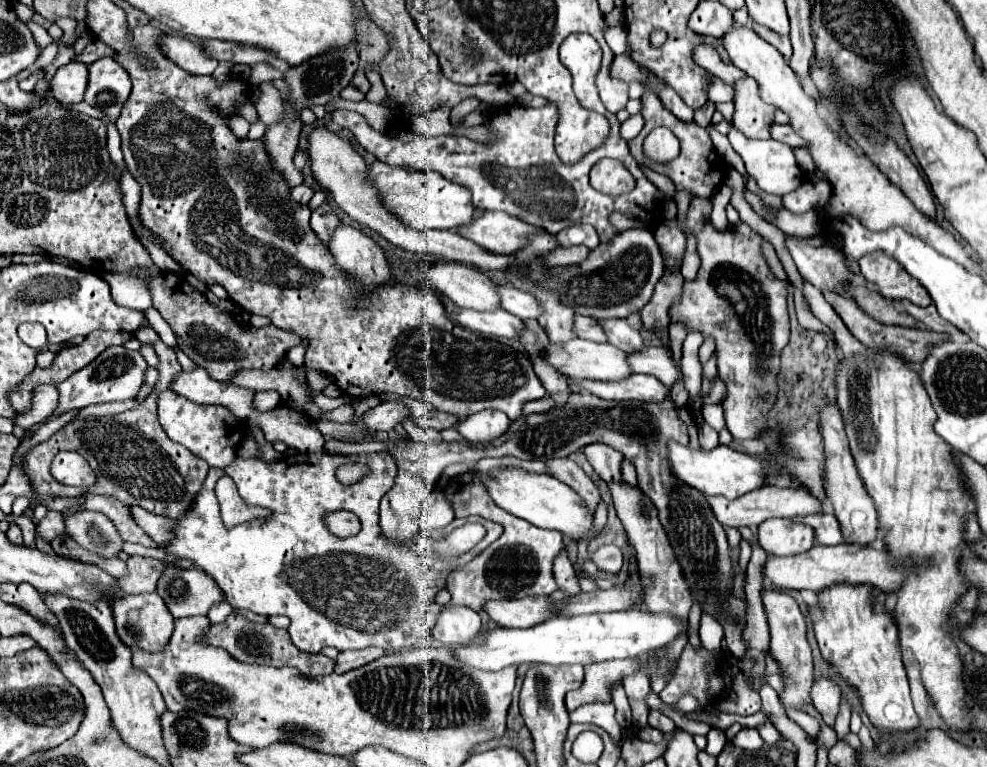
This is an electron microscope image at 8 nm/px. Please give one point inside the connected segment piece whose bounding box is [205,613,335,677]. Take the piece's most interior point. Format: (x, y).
(270, 646)

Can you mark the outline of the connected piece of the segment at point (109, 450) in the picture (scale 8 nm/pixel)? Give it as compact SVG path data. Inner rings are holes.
M162 340L157 341L153 348L159 357L161 377L145 403L119 415L75 419L59 429L51 439L31 449L27 461L35 461L35 465L29 465L27 473L29 477L45 477L45 495L79 497L85 495L85 491L95 491L95 495L111 495L125 505L139 505L153 515L163 515L169 519L177 519L187 511L201 489L209 465L197 455L191 455L191 451L187 451L181 443L171 441L157 419L157 395L159 391L171 389L171 379L175 379L182 368L174 350ZM75 447L83 447L83 455L87 455L89 463L103 463L103 475L99 473L97 483L91 487L63 485L55 481L49 471L51 461L59 451L75 451Z

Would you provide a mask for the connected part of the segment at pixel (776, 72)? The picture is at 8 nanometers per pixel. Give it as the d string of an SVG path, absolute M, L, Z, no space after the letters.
M733 25L731 31L727 31L727 35L723 35L723 47L729 53L733 65L739 67L741 71L745 71L749 77L753 77L759 83L763 101L785 111L791 117L789 125L803 139L809 141L809 151L813 155L817 169L827 175L827 179L833 187L833 197L825 205L825 211L831 211L831 215L843 215L843 213L857 215L859 219L863 219L863 225L869 227L871 231L883 231L893 225L901 225L909 233L927 241L941 255L945 255L961 265L967 265L971 261L971 257L965 253L963 245L957 243L951 233L947 233L941 225L937 225L935 221L931 221L929 217L919 213L911 205L911 201L895 185L891 185L889 179L865 155L859 155L847 141L837 139L829 131L829 127L823 123L823 119L815 111L815 101L805 95L803 87L797 81L797 75L793 73L793 69L785 63L783 55L773 45L763 41L753 29Z

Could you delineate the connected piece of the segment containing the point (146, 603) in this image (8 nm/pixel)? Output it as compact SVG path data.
M155 591L115 599L113 601L113 617L115 617L119 637L129 647L141 647L145 651L159 651L165 647L165 643L169 641L169 637L173 633L173 617L167 611L163 599Z

